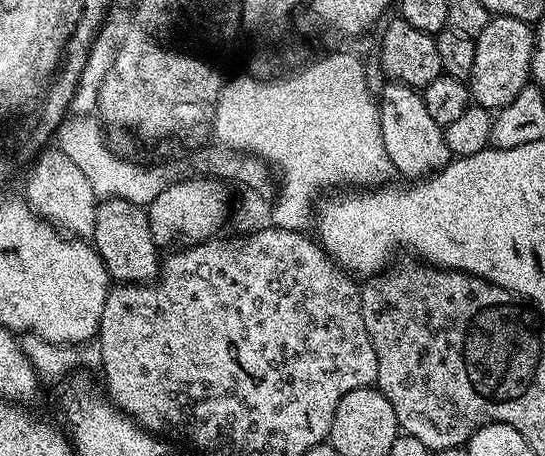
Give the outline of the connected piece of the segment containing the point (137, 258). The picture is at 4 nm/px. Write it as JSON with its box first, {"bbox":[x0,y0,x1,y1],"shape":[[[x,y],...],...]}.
{"bbox":[92,198,160,285],"shape":[[[103,198],[97,206],[92,246],[104,261],[111,280],[118,285],[145,285],[157,279],[160,248],[148,225],[147,208],[118,198]]]}

